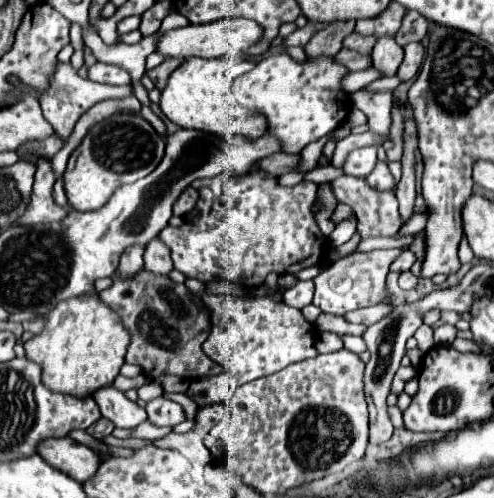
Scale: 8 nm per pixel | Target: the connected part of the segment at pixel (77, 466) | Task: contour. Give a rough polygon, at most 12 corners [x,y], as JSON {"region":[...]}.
{"region":[[70,438],[44,440],[38,454],[78,482],[100,466],[88,446]]}

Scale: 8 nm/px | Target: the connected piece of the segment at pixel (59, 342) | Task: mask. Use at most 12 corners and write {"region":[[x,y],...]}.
{"region":[[84,294],[60,302],[24,344],[52,392],[110,386],[130,342]]}

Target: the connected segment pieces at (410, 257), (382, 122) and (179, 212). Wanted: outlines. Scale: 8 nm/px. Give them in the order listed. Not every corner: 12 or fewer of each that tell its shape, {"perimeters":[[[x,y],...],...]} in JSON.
{"perimeters":[[[404,250],[392,264],[390,272],[410,270],[414,254]],[[358,90],[352,106],[369,129],[389,135],[392,90]],[[192,186],[174,202],[174,216],[188,214],[198,202]]]}

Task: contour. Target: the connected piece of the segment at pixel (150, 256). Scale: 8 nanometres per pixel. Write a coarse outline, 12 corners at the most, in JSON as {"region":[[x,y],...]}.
{"region":[[158,238],[144,252],[144,270],[172,272],[170,252]]}

